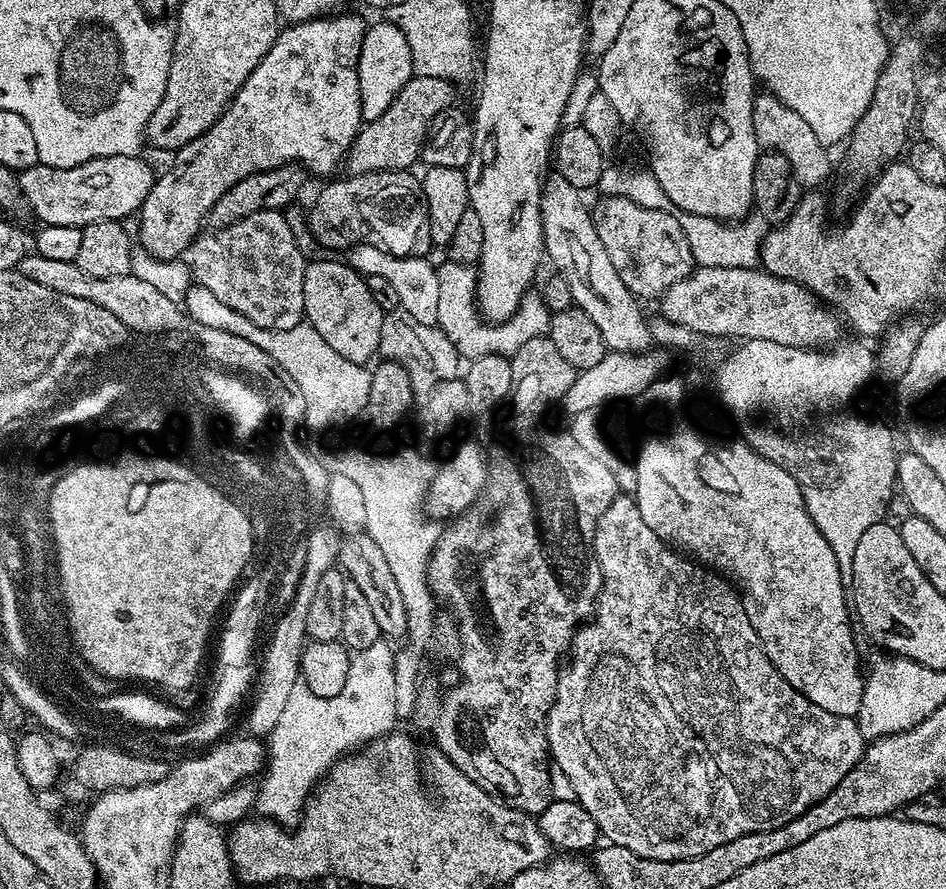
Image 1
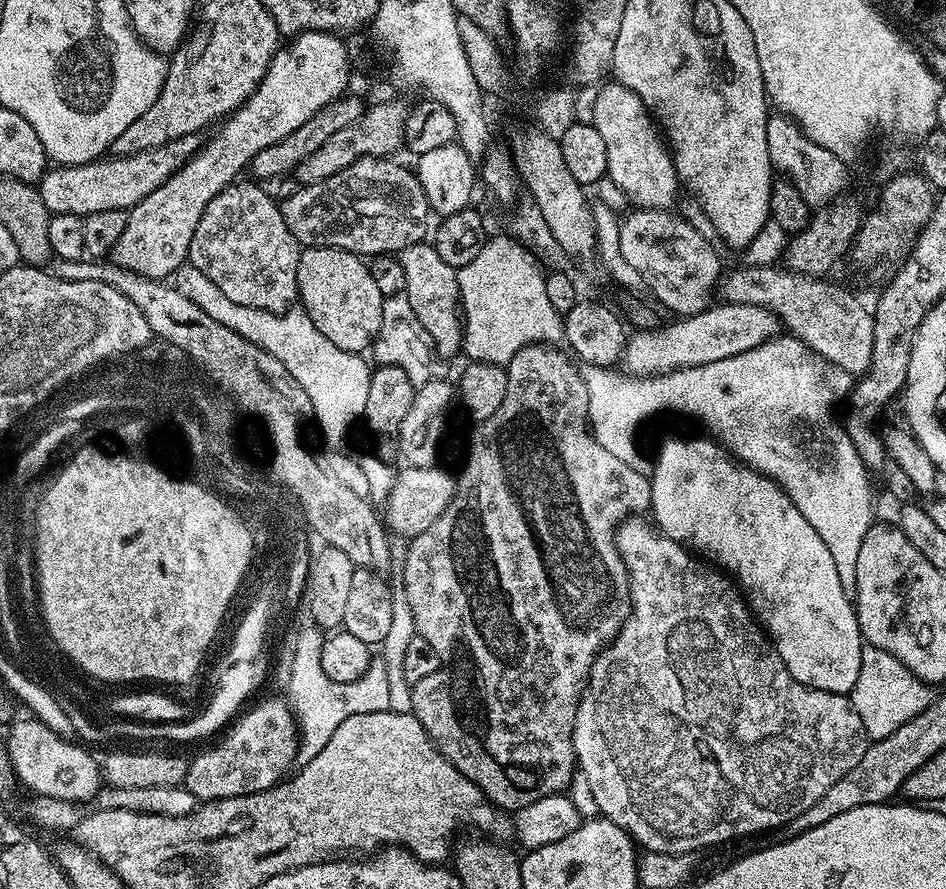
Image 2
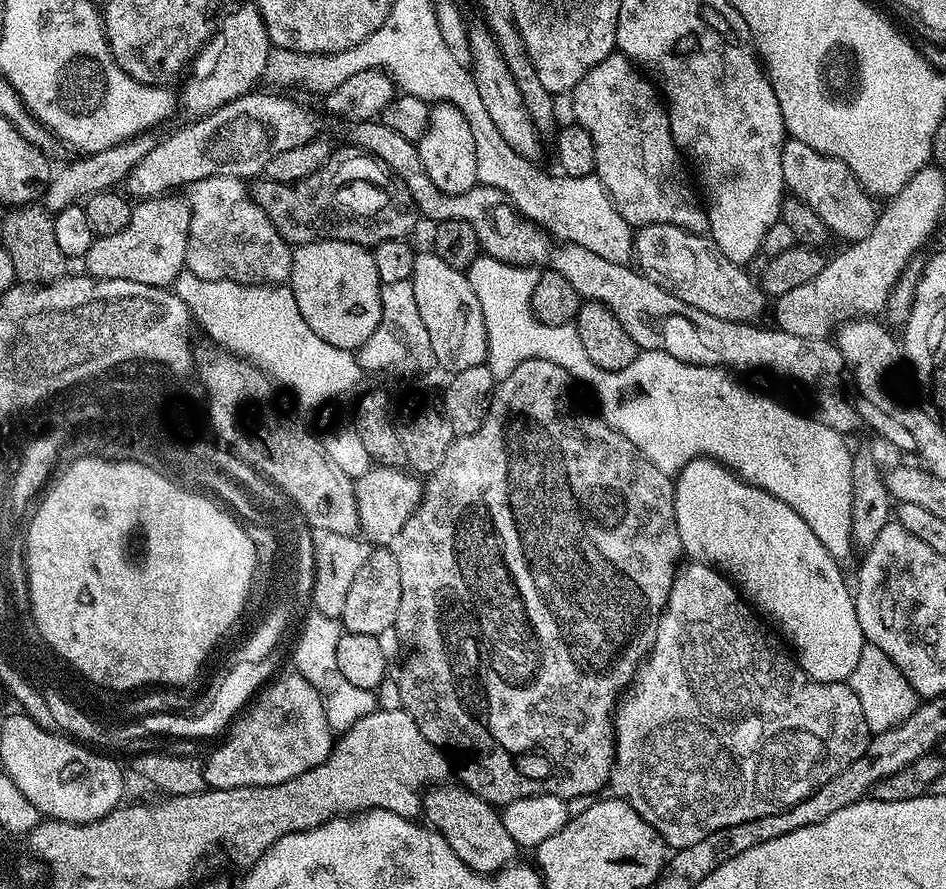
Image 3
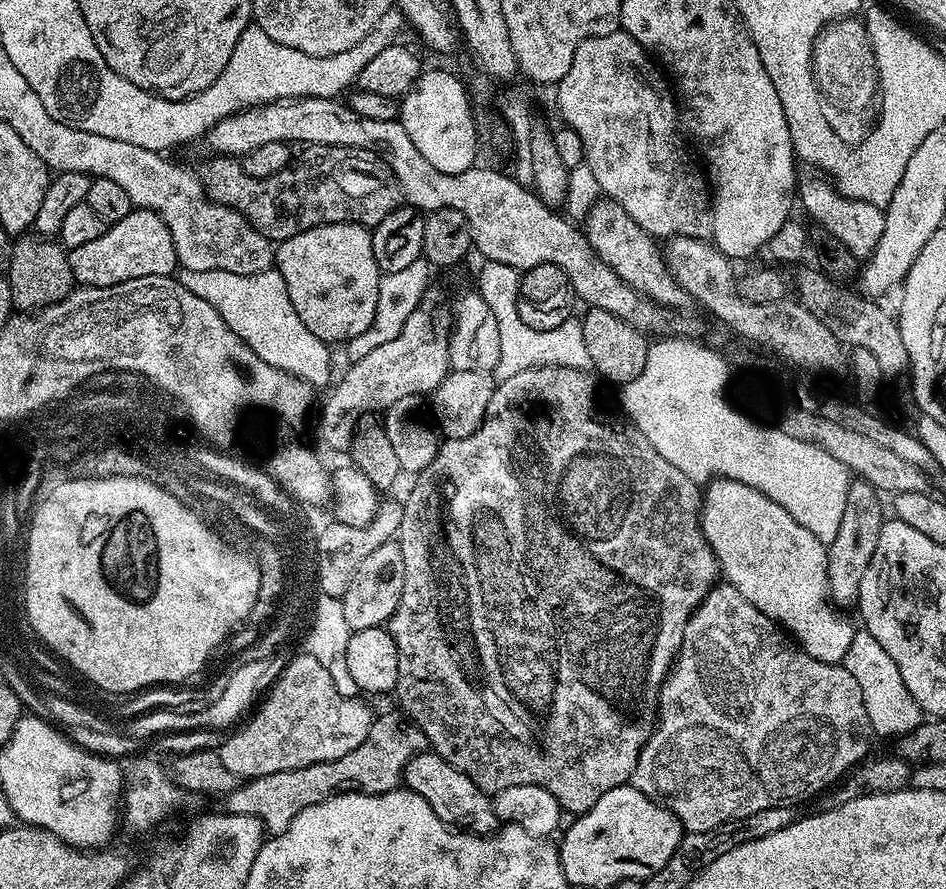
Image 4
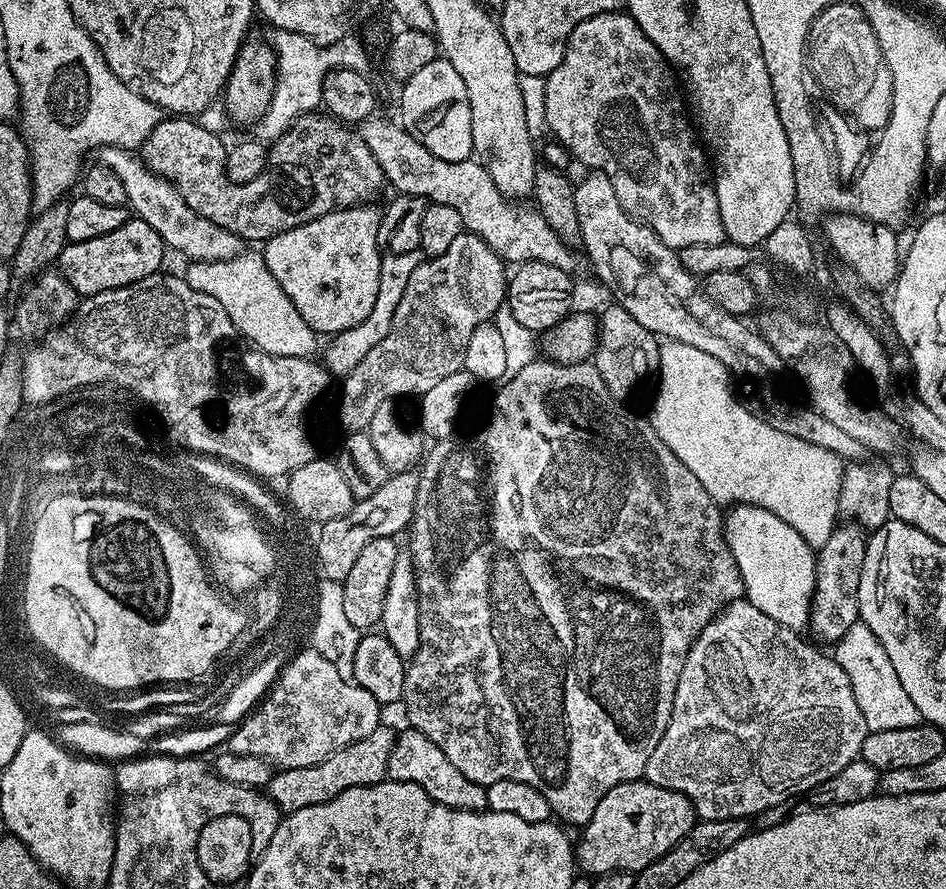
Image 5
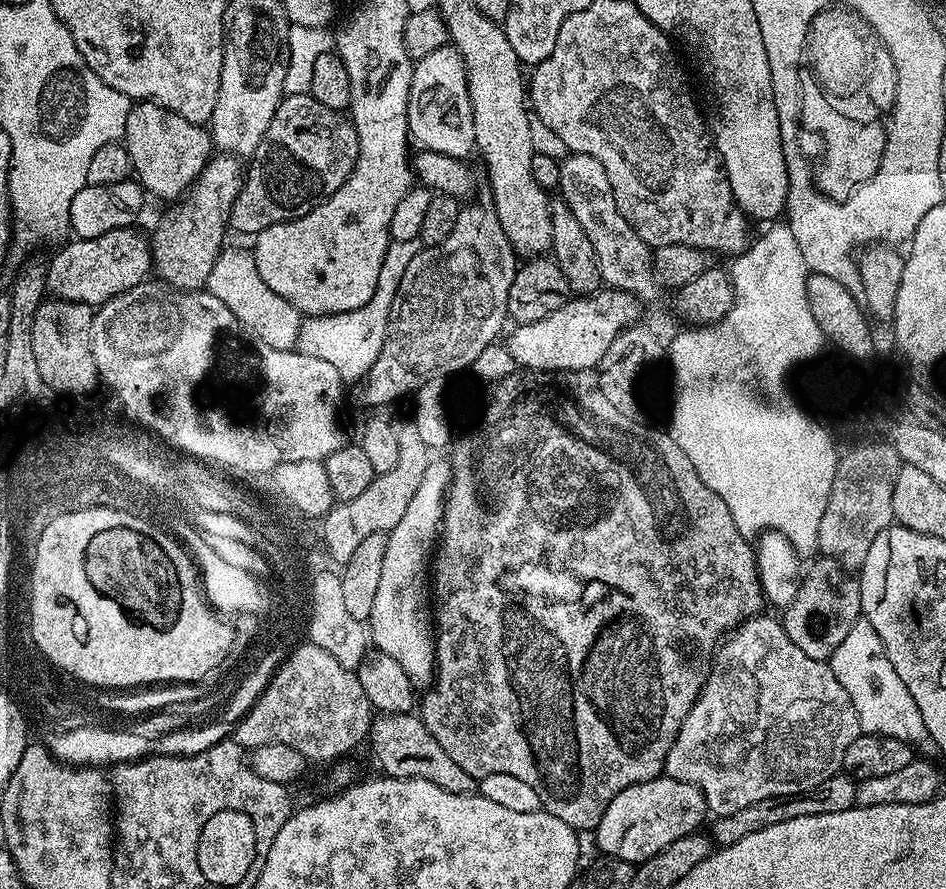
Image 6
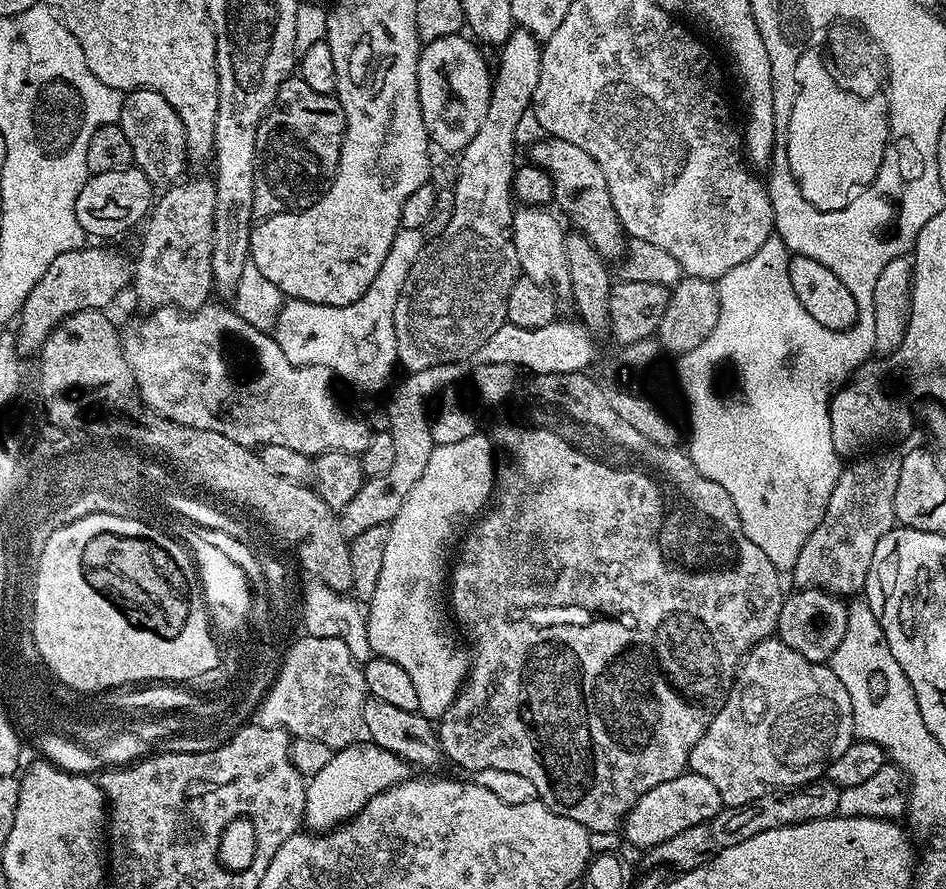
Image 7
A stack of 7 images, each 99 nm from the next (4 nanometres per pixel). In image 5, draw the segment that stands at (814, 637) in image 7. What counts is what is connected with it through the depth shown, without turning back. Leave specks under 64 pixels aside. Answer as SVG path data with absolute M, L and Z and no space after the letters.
M851 522L836 527L830 542L816 552L816 593L812 599L810 632L821 645L832 646L860 620L858 586L862 578L864 560L868 557L868 536L859 524Z

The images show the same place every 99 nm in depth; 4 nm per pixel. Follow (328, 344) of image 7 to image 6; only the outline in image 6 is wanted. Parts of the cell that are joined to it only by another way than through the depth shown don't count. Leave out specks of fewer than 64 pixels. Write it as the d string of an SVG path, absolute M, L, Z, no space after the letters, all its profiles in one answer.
M392 240L386 250L386 258L382 262L382 270L378 274L378 286L374 290L374 298L370 298L366 306L353 312L307 317L300 325L295 351L310 354L310 358L322 358L322 362L330 362L330 366L334 366L346 382L363 381L368 375L370 366L374 366L384 345L388 333L390 306L402 282L402 274L406 274L406 266L414 262L421 247L419 240Z

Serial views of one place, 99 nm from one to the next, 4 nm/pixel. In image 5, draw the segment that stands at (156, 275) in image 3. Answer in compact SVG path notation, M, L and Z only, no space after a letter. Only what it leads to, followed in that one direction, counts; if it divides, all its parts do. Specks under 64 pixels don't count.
M129 218L118 230L110 230L110 234L102 234L98 238L90 238L86 242L69 242L62 250L58 261L59 271L68 284L81 297L102 294L106 290L128 288L157 275L164 264L166 245L164 239L150 226L150 222L139 218Z

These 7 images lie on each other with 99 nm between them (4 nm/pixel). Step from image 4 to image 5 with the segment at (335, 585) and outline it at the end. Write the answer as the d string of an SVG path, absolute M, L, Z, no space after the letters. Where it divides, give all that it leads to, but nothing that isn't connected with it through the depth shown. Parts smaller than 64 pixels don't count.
M415 471L397 472L389 477L388 481L382 486L382 490L378 490L370 498L359 501L347 516L334 518L332 521L326 521L322 524L319 529L321 530L320 541L316 544L314 555L318 559L322 559L323 565L326 566L326 576L328 578L335 582L343 582L350 574L354 562L358 562L358 554L362 554L362 550L366 550L366 546L370 546L370 542L387 536L399 537L399 532L402 531L401 533L403 533L411 525L412 515L416 509L419 481L419 475Z

